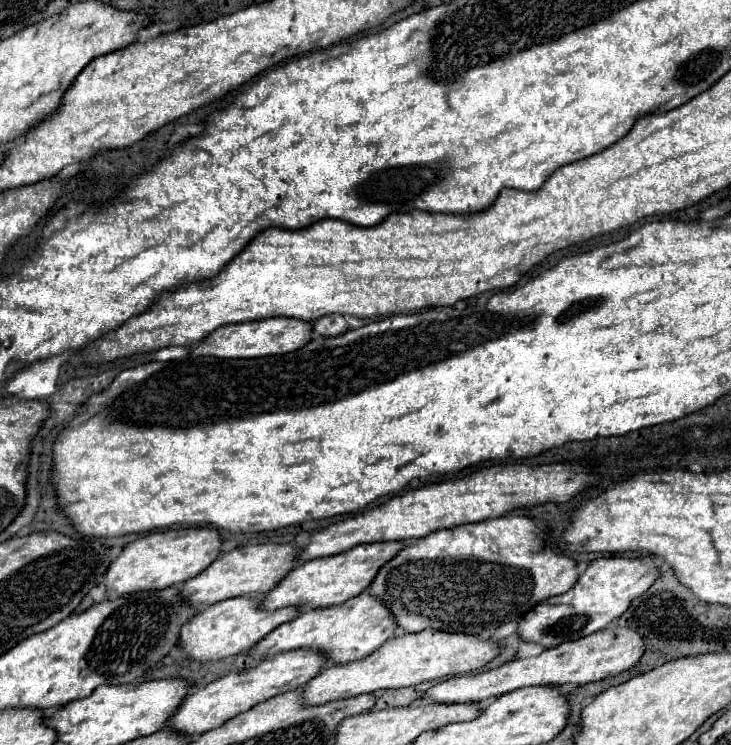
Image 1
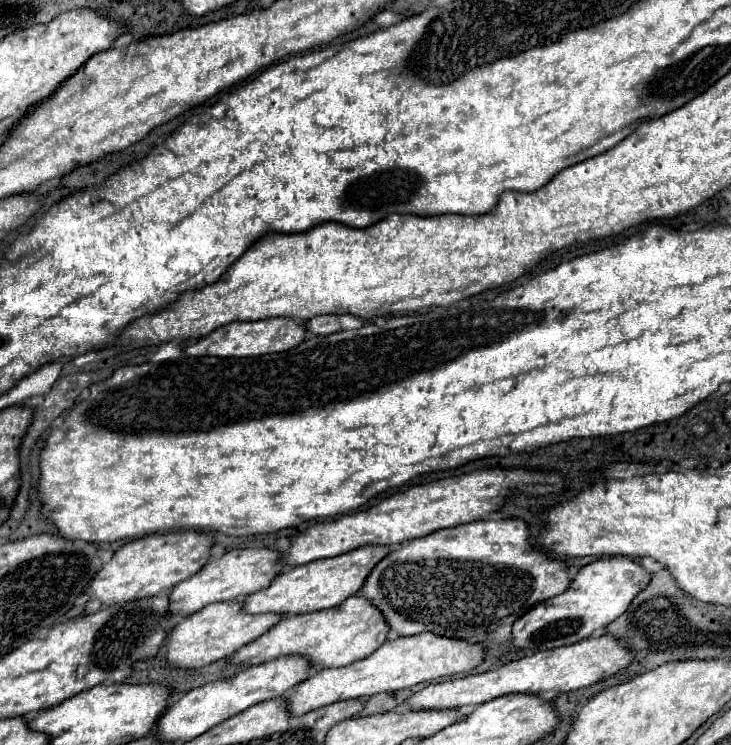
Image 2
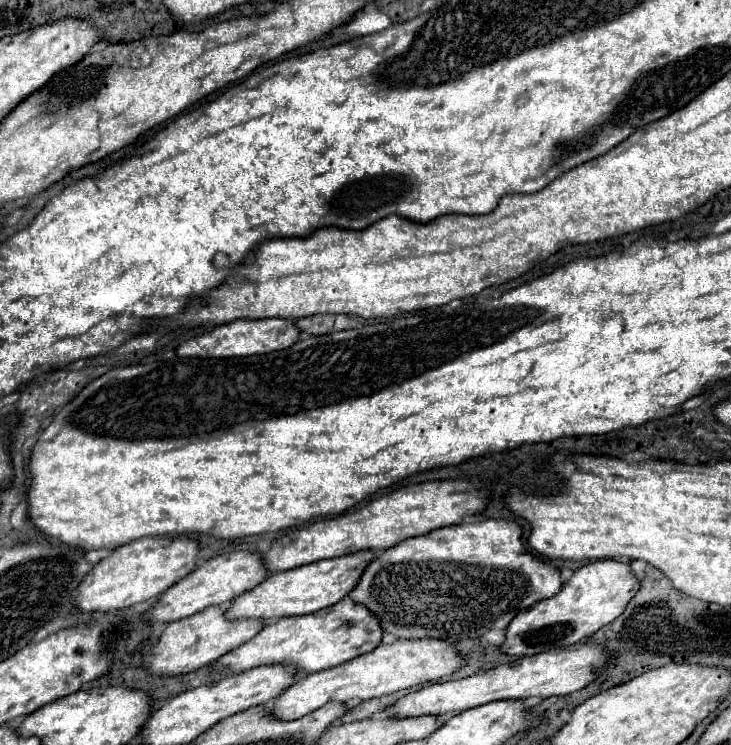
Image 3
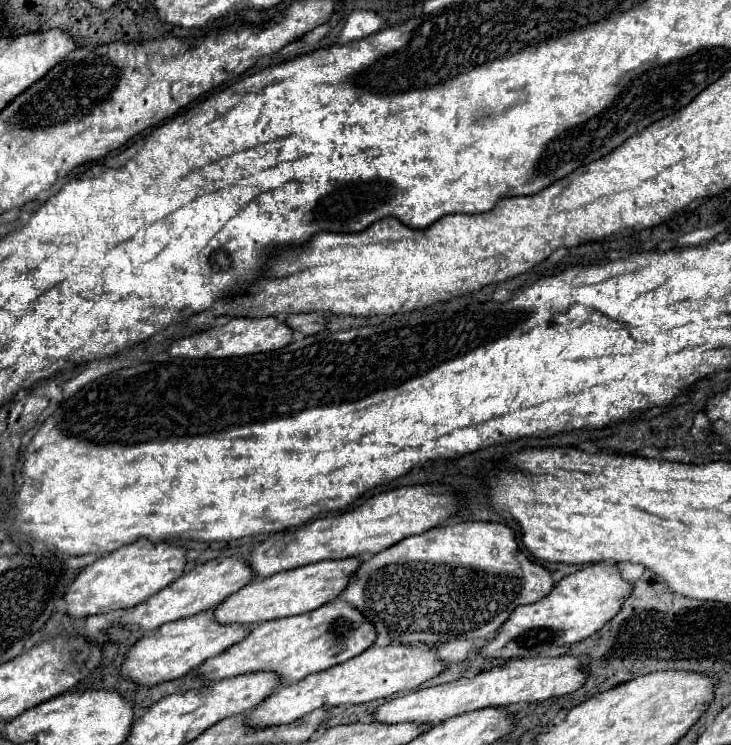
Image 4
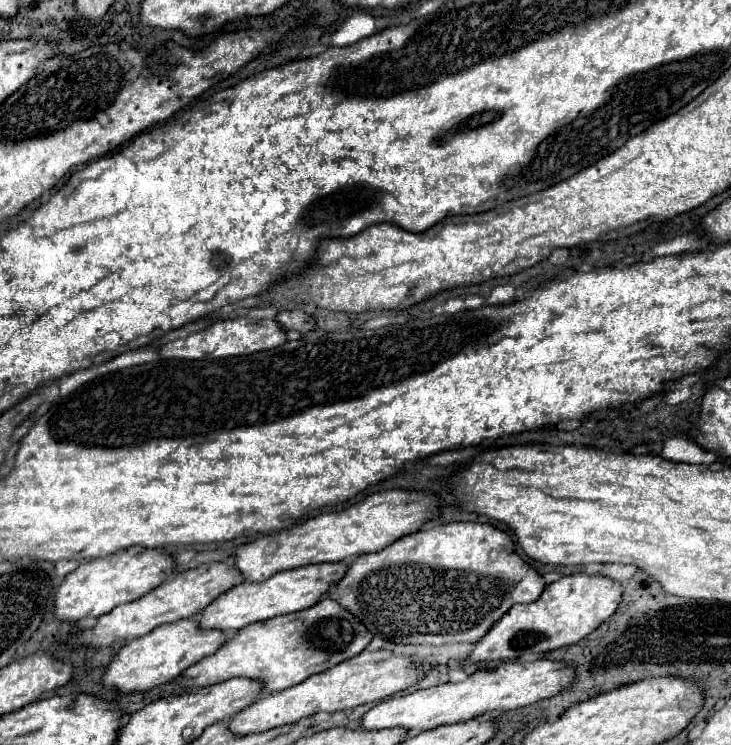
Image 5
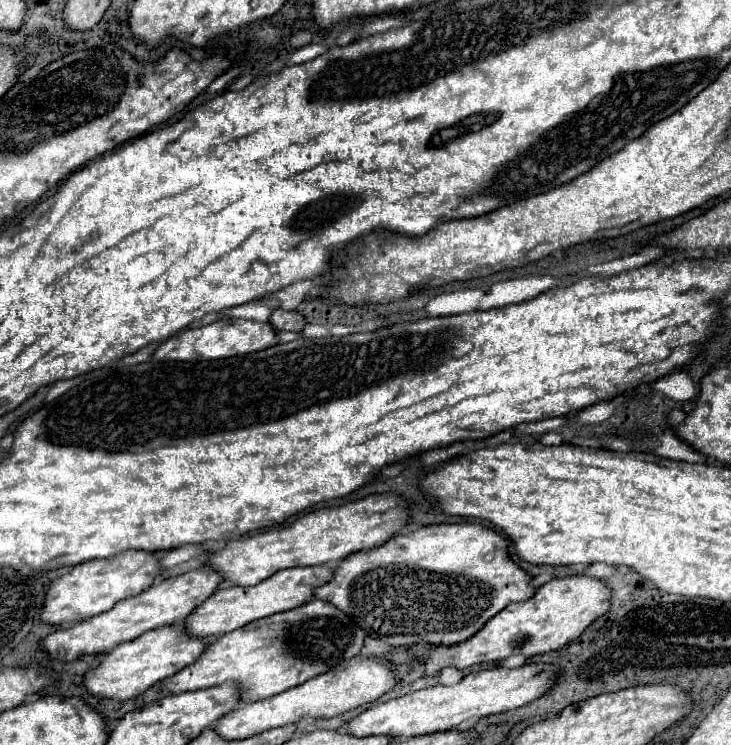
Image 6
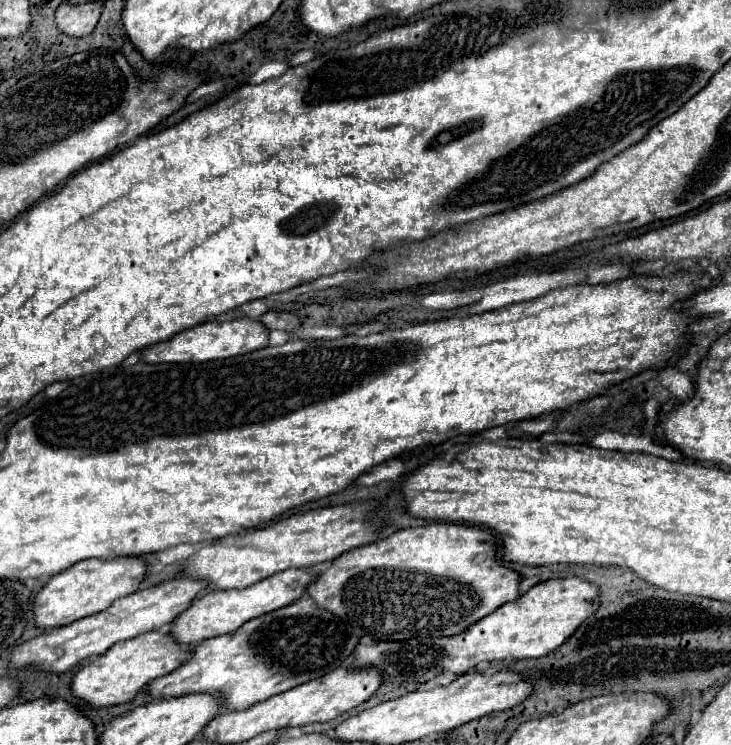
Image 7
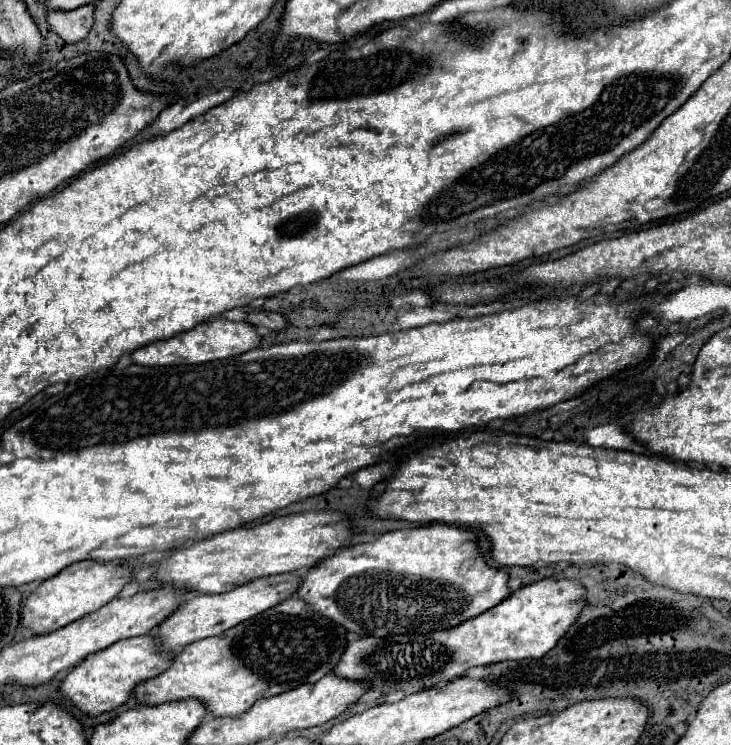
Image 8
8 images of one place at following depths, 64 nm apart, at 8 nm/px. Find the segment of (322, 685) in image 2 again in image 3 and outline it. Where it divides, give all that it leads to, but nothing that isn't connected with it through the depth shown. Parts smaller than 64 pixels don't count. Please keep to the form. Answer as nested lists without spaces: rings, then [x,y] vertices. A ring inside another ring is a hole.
[[[422,638],[412,642],[396,640],[384,646],[380,644],[376,650],[364,656],[354,658],[352,662],[344,662],[344,666],[336,666],[320,674],[308,674],[308,678],[300,678],[270,702],[268,714],[272,714],[272,718],[278,720],[298,720],[300,716],[306,716],[328,702],[354,704],[438,680],[458,670],[462,662],[464,662],[462,656],[454,652],[452,644],[436,642],[432,638]]]

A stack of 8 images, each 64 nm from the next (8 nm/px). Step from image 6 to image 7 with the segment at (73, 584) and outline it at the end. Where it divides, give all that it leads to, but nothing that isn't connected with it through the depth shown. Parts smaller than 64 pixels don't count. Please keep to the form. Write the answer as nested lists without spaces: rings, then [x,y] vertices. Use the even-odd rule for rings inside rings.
[[[116,558],[116,560],[82,560],[68,570],[50,578],[50,582],[34,598],[34,622],[42,630],[68,626],[74,620],[92,616],[108,608],[116,598],[132,594],[144,580],[146,564],[138,558]]]

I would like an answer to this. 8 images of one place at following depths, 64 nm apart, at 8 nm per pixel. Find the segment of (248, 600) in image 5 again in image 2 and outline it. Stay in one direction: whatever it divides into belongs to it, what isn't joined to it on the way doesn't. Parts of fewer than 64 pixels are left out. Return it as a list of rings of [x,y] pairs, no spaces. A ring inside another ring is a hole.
[[[366,546],[366,548],[356,548],[352,552],[346,552],[344,556],[334,556],[334,558],[324,558],[324,560],[314,560],[310,564],[290,568],[286,572],[280,572],[268,588],[258,590],[242,602],[242,610],[246,614],[306,614],[306,612],[316,612],[324,608],[338,606],[344,602],[348,596],[354,596],[360,586],[364,584],[364,578],[368,576],[368,570],[380,562],[380,558],[388,554],[388,548],[382,546]]]

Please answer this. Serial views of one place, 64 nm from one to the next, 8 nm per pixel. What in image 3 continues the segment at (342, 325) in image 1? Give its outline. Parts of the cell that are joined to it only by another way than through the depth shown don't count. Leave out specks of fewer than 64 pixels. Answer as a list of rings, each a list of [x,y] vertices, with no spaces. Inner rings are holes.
[[[316,314],[296,320],[296,328],[306,334],[326,334],[332,330],[332,326],[334,326],[334,316],[330,314]]]

